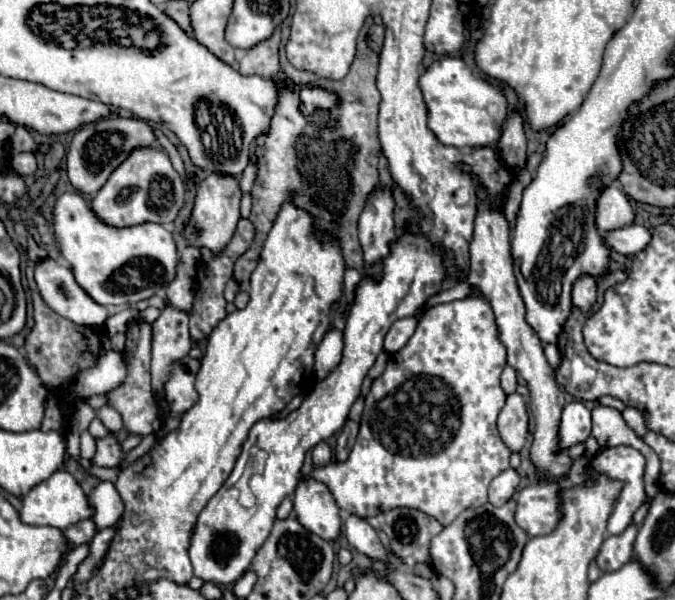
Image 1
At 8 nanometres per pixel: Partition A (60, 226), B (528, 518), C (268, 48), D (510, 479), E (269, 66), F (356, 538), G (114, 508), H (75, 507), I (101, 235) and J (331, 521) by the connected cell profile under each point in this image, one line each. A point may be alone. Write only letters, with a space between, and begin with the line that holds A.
A I
B
C E
D
F
G
H
J

